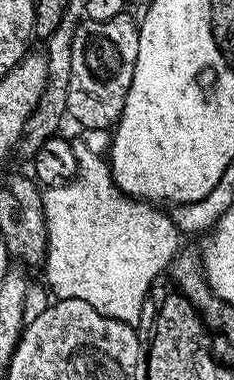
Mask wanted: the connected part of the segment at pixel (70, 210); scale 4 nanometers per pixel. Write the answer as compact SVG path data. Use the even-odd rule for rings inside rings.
M82 141L73 142L78 169L74 177L63 185L49 186L42 193L42 206L46 216L46 281L58 299L84 299L96 307L106 318L136 325L148 304L152 286L165 274L180 252L178 228L172 223L169 212L155 207L149 201L130 197L122 191L110 170L110 162Z

